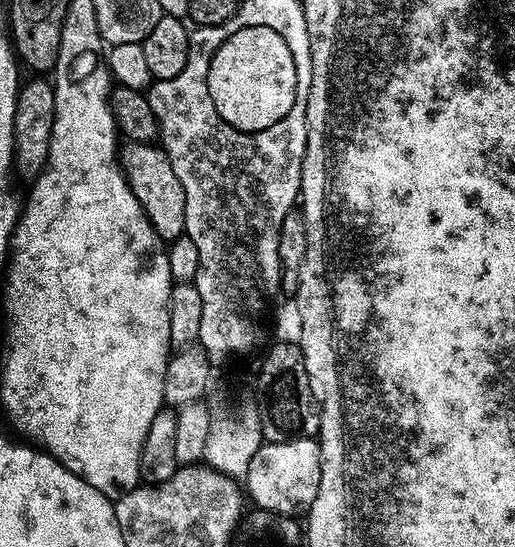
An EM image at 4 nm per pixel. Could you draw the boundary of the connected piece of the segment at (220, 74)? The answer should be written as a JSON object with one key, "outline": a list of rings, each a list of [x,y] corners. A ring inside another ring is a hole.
{"outline":[[[266,25],[266,29],[242,31],[226,45],[220,41],[208,55],[202,79],[214,115],[230,131],[232,117],[254,117],[256,109],[260,127],[274,127],[288,119],[298,107],[306,107],[312,82],[312,57],[296,57],[296,51],[292,51],[290,41],[286,39],[286,31],[282,27]],[[254,91],[260,91],[260,95],[254,95]]]}

